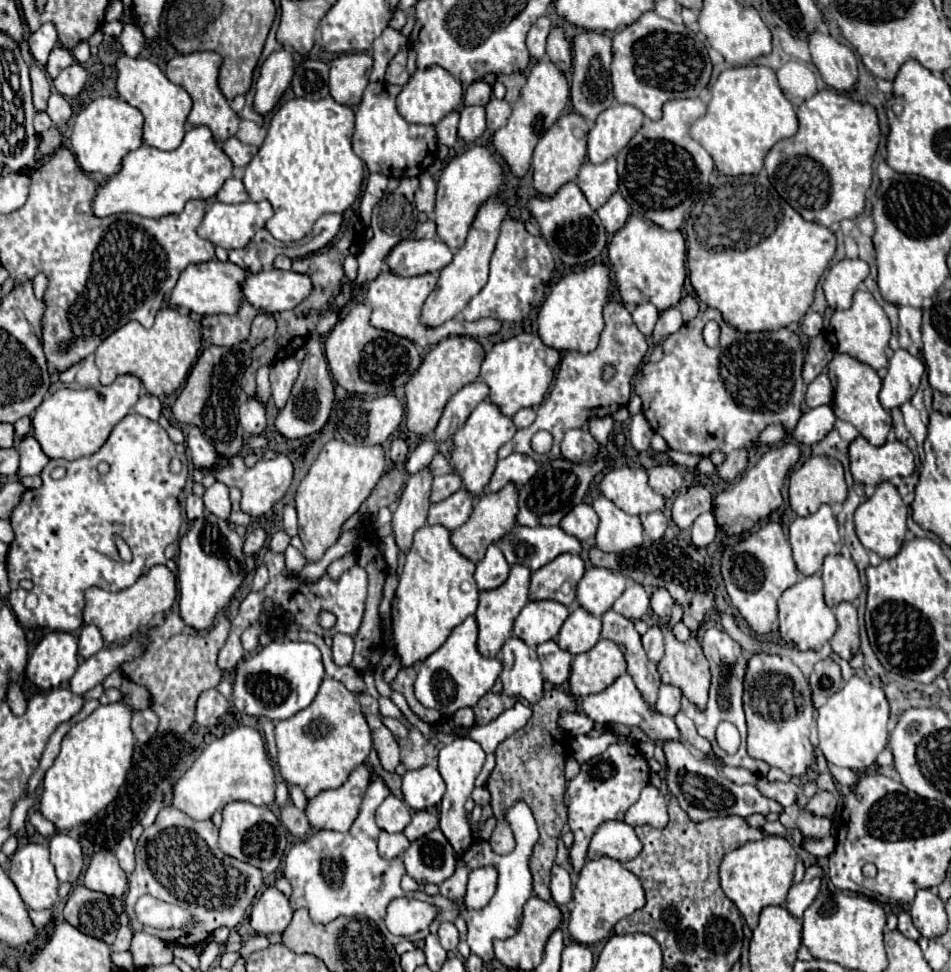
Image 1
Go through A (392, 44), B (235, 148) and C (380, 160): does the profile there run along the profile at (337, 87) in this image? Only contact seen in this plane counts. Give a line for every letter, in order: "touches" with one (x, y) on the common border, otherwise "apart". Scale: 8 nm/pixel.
A: touches (372, 65)
B: apart
C: touches (362, 95)

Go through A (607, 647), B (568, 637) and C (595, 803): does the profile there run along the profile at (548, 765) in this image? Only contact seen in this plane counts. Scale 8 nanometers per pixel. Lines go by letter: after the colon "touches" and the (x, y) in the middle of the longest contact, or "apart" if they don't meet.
A: touches (571, 694)
B: apart
C: touches (565, 802)

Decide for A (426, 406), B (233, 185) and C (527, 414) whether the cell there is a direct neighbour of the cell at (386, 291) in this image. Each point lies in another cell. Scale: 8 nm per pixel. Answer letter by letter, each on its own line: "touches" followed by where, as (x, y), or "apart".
A: touches (451, 336)
B: apart
C: apart

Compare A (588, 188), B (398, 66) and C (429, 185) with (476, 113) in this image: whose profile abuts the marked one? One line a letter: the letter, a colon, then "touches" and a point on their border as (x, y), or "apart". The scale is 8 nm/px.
A: apart
B: apart
C: apart

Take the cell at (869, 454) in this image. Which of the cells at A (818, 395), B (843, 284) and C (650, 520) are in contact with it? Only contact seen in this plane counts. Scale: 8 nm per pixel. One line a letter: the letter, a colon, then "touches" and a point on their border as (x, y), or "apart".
A: apart
B: apart
C: apart

